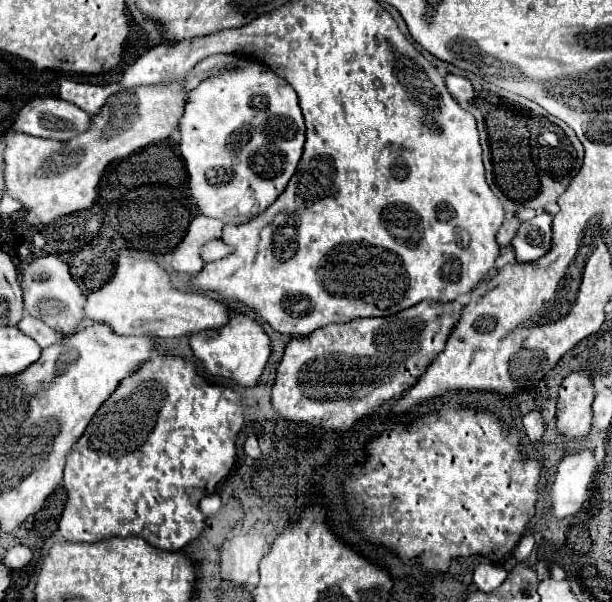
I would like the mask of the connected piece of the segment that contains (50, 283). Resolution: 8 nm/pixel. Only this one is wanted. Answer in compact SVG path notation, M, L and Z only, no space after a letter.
M43 256L43 258L37 258L31 264L27 264L21 270L21 288L23 288L25 310L33 318L43 320L45 324L49 324L51 328L55 328L63 334L71 334L73 330L77 330L81 326L85 294L77 286L77 282L71 278L69 266L65 262L61 262L59 258Z

